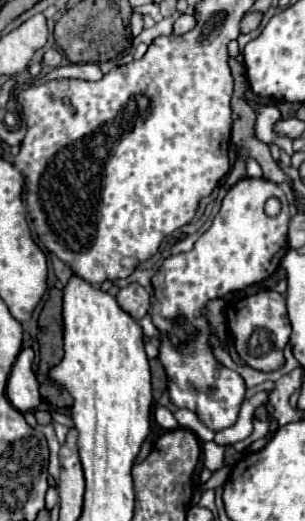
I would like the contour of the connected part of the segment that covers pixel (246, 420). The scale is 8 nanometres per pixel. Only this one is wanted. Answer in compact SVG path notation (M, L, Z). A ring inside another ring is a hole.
M262 391L262 393L254 395L252 399L244 401L244 407L242 407L242 413L240 413L238 421L232 427L228 427L228 429L218 431L216 437L214 437L214 443L218 443L218 445L230 445L230 443L246 439L252 433L252 413L254 413L254 409L258 405L264 405L269 394L268 391Z

